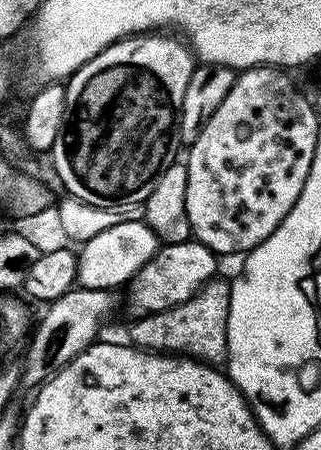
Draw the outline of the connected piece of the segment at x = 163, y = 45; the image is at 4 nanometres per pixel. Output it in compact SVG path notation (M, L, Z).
M148 33L143 46L127 47L119 40L111 42L89 61L82 62L76 70L70 71L66 79L63 91L63 135L60 141L52 144L49 157L60 184L67 189L66 193L92 208L146 203L152 183L168 161L171 134L173 138L179 121L181 100L185 96L185 88L189 88L189 76L193 76L197 58L186 41L178 42L159 33Z

